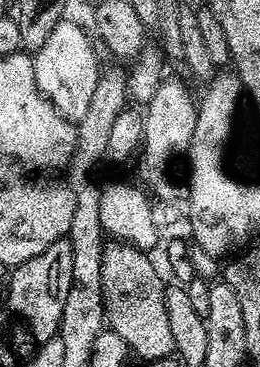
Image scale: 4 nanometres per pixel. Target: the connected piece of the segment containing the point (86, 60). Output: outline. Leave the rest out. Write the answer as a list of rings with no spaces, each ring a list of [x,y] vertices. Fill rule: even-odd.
[[[70,19],[60,21],[34,58],[34,74],[38,90],[53,104],[58,113],[77,123],[90,107],[100,74],[94,49],[87,35]]]

